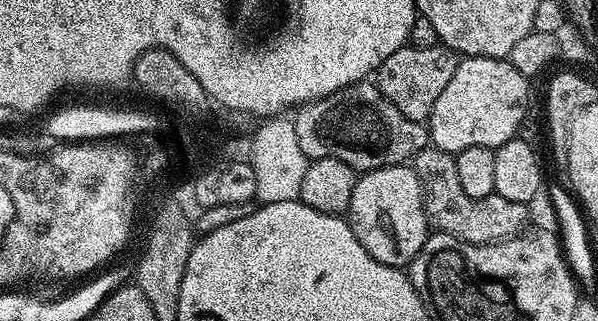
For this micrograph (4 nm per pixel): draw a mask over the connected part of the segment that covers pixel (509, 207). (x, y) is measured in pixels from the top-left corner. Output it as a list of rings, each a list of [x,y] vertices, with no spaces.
[[[428,147],[414,156],[411,167],[421,180],[421,197],[425,200],[425,215],[432,227],[451,234],[468,244],[499,244],[508,242],[526,231],[530,205],[511,202],[496,194],[487,198],[467,198],[463,186],[459,186],[459,174],[455,174],[454,153]]]

